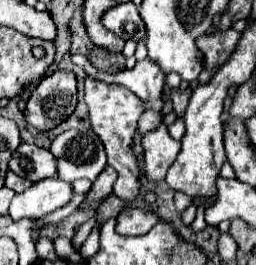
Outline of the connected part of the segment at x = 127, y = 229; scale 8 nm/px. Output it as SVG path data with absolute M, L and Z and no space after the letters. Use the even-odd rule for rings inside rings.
M128 206L116 216L116 232L122 236L140 236L146 234L158 220L160 218L150 210Z

